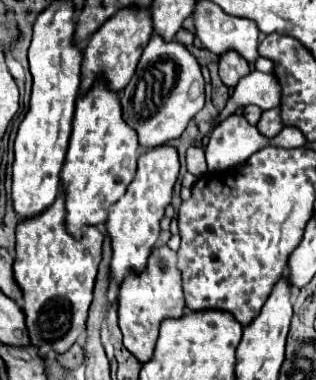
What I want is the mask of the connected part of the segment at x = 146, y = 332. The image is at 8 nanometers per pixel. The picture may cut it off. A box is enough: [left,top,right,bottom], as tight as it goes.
[118,246,184,362]

